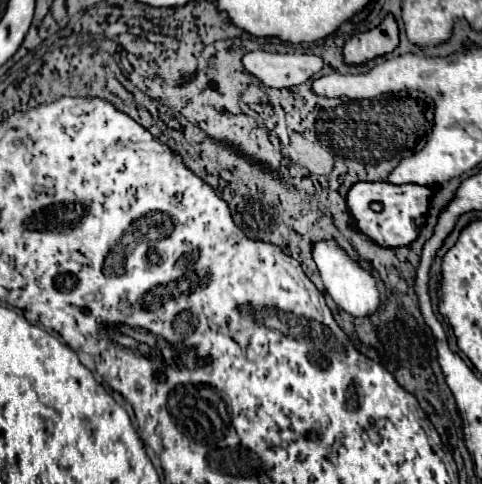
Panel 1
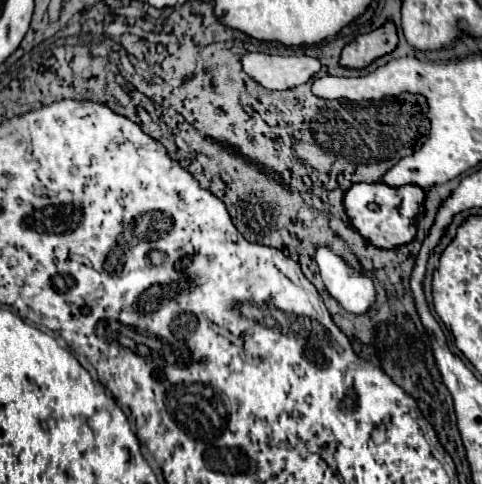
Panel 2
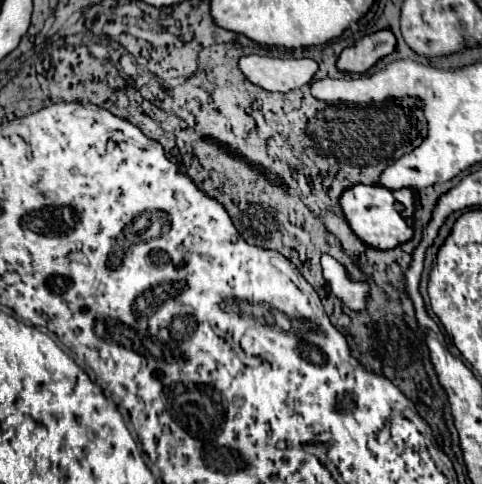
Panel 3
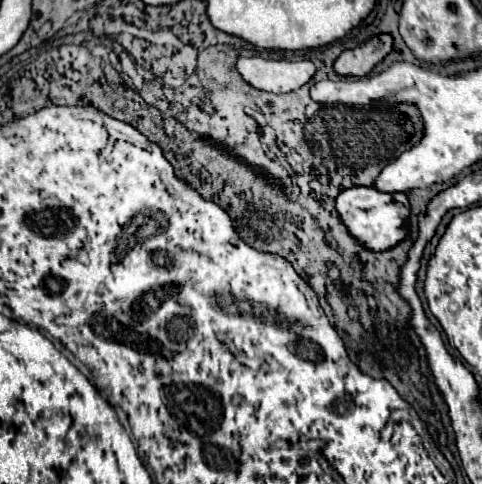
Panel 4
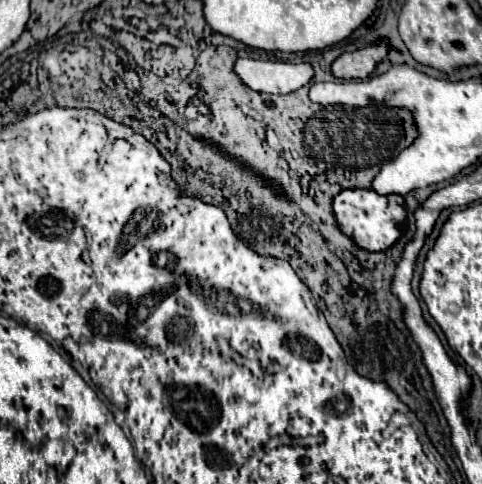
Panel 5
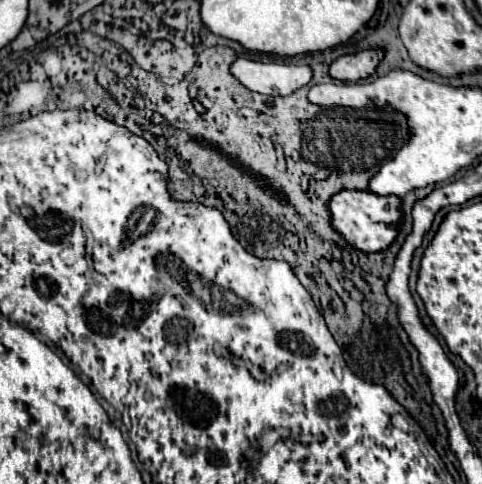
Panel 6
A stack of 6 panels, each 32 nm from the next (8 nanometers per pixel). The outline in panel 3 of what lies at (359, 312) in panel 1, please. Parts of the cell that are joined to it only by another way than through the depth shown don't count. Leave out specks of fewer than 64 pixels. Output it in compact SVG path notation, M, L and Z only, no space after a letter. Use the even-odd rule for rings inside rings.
M330 254L320 256L322 276L326 284L330 286L330 292L350 310L364 310L370 298L370 286L366 280L352 280L346 272L346 268L332 258Z

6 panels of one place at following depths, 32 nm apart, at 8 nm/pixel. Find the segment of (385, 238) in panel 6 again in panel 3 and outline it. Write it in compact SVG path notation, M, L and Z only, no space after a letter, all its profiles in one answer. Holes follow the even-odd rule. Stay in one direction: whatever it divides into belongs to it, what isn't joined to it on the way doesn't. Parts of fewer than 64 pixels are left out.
M356 184L344 192L340 198L340 206L344 210L344 216L354 230L356 236L360 236L362 242L366 242L372 248L388 250L396 248L398 244L404 244L412 238L412 216L414 216L414 204L416 190L412 188L400 188L400 190L388 190L380 184Z

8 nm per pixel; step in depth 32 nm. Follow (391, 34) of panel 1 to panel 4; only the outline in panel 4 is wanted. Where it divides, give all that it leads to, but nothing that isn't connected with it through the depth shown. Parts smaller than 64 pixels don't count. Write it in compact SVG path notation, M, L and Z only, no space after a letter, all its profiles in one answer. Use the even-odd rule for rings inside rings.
M378 34L374 38L364 40L360 46L352 50L344 50L334 68L342 76L366 76L384 56L388 56L394 48L394 38L390 34Z

